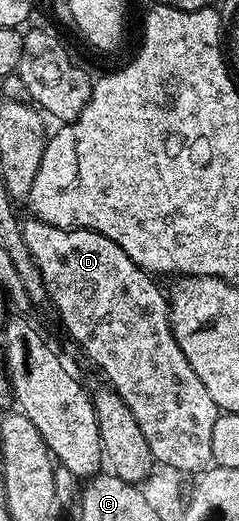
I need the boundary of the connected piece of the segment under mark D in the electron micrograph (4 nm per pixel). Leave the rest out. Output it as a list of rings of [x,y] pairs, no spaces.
[[[28,219],[23,222],[24,238],[26,239],[26,247],[30,251],[33,263],[38,267],[38,271],[42,275],[42,283],[48,292],[48,301],[50,305],[56,308],[56,313],[60,316],[62,324],[68,328],[68,333],[74,340],[80,344],[80,349],[104,372],[104,377],[109,386],[115,389],[116,394],[126,403],[126,407],[130,407],[130,411],[134,415],[134,419],[138,419],[138,427],[142,427],[142,435],[146,435],[146,443],[152,452],[153,461],[161,461],[169,467],[177,468],[183,475],[199,475],[205,469],[212,465],[212,452],[210,451],[210,435],[214,431],[214,423],[219,419],[222,410],[216,406],[214,399],[210,399],[210,394],[206,391],[206,386],[202,384],[202,379],[198,379],[198,375],[194,375],[194,367],[190,367],[190,363],[186,363],[186,355],[182,355],[182,347],[178,347],[178,343],[172,334],[172,324],[168,318],[168,298],[165,290],[160,290],[155,285],[153,274],[147,273],[144,269],[139,269],[130,259],[130,255],[126,255],[126,251],[122,251],[122,247],[118,247],[118,243],[114,243],[110,239],[106,239],[106,235],[95,233],[89,229],[63,229],[62,227],[54,227],[45,221]]]

